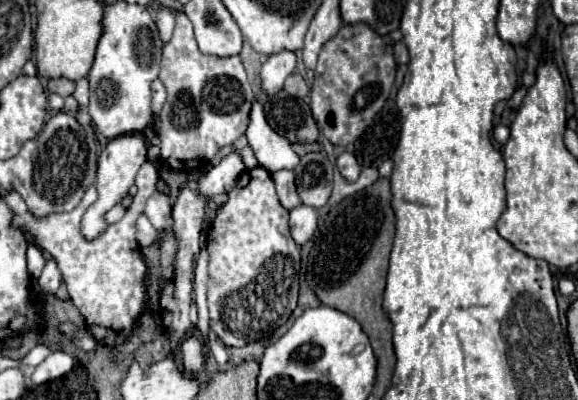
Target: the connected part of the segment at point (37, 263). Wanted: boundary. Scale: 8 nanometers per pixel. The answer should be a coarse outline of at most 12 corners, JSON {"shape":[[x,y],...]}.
{"shape":[[29,243],[29,275],[37,279],[45,257],[35,243]]}

